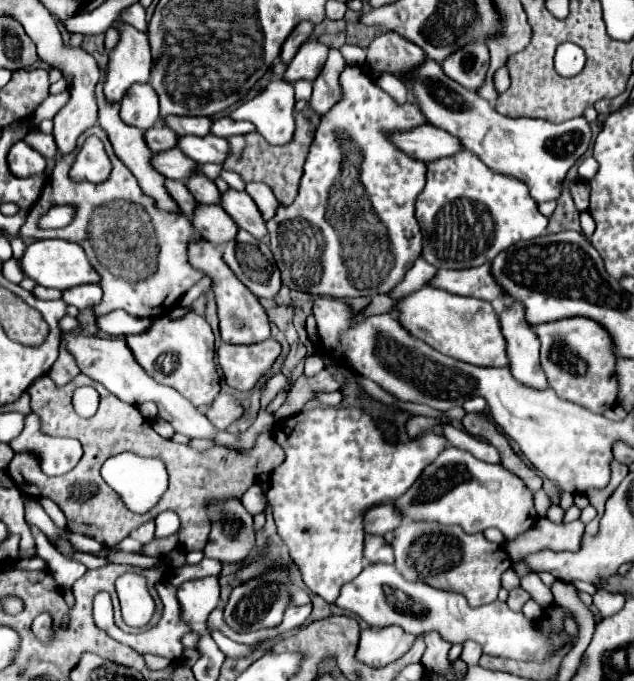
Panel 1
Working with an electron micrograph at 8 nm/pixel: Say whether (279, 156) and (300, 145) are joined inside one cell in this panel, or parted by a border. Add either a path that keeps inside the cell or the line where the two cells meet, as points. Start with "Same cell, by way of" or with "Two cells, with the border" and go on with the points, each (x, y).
Same cell, by way of (287, 149)

